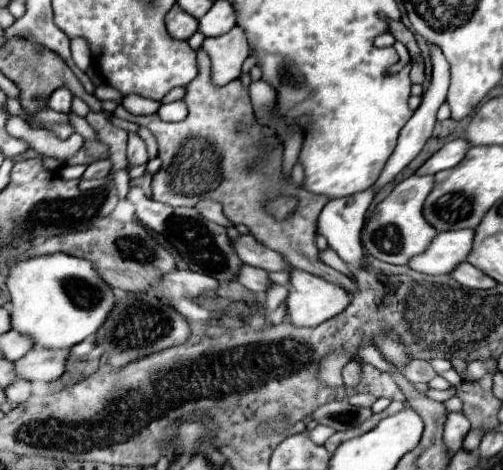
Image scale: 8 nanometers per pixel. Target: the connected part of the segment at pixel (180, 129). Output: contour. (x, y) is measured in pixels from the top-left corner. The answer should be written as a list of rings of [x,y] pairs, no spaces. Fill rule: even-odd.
[[[198,49],[198,75],[186,85],[184,103],[188,105],[188,117],[178,123],[166,123],[156,113],[136,117],[122,105],[112,113],[150,129],[156,137],[162,169],[152,179],[152,199],[172,207],[194,207],[196,199],[214,199],[222,203],[224,215],[232,223],[244,223],[260,243],[278,251],[292,267],[318,275],[354,295],[358,289],[356,279],[322,263],[316,247],[316,221],[328,199],[302,189],[292,179],[284,179],[280,141],[274,141],[272,161],[272,149],[266,145],[272,131],[256,123],[248,91],[238,79],[224,87],[214,87],[210,81],[210,59],[202,49]],[[280,191],[300,199],[296,213],[284,221],[276,221],[264,211],[266,199],[272,199]]]

